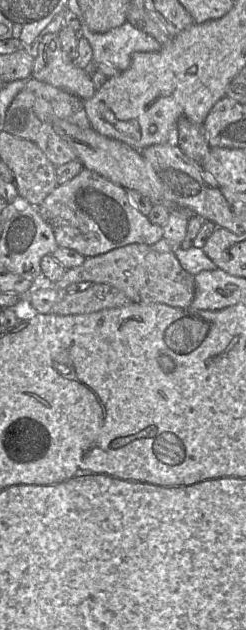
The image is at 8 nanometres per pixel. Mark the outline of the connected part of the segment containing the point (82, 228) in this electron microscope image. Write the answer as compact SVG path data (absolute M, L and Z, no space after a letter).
M83 168L69 182L58 184L38 206L38 212L51 226L58 246L73 249L86 258L133 243L153 245L163 238L163 227L153 224L147 216L133 206L127 189L87 168Z

